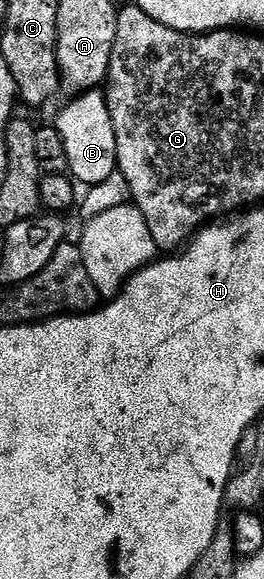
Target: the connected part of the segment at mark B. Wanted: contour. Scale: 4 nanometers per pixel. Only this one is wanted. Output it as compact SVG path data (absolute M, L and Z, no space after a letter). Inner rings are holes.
M89 91L72 97L55 119L55 125L67 151L68 173L80 184L93 187L117 170L117 145L109 106L102 91Z

